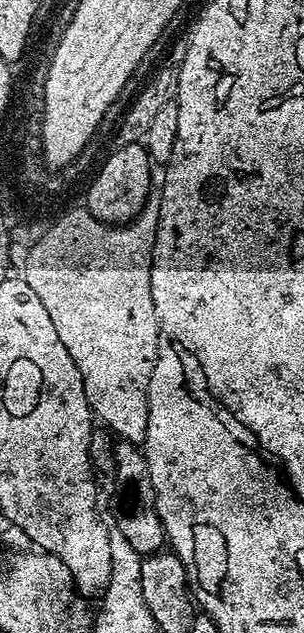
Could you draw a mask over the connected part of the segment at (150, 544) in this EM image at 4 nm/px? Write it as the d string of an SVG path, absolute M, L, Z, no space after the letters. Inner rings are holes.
M119 440L114 446L114 472L112 474L114 485L118 488L118 505L122 510L116 516L116 522L121 532L132 547L141 555L149 555L159 552L167 544L166 528L158 514L156 507L156 491L152 487L152 475L148 475L148 463L146 462L146 454L139 446L133 445L130 441Z

